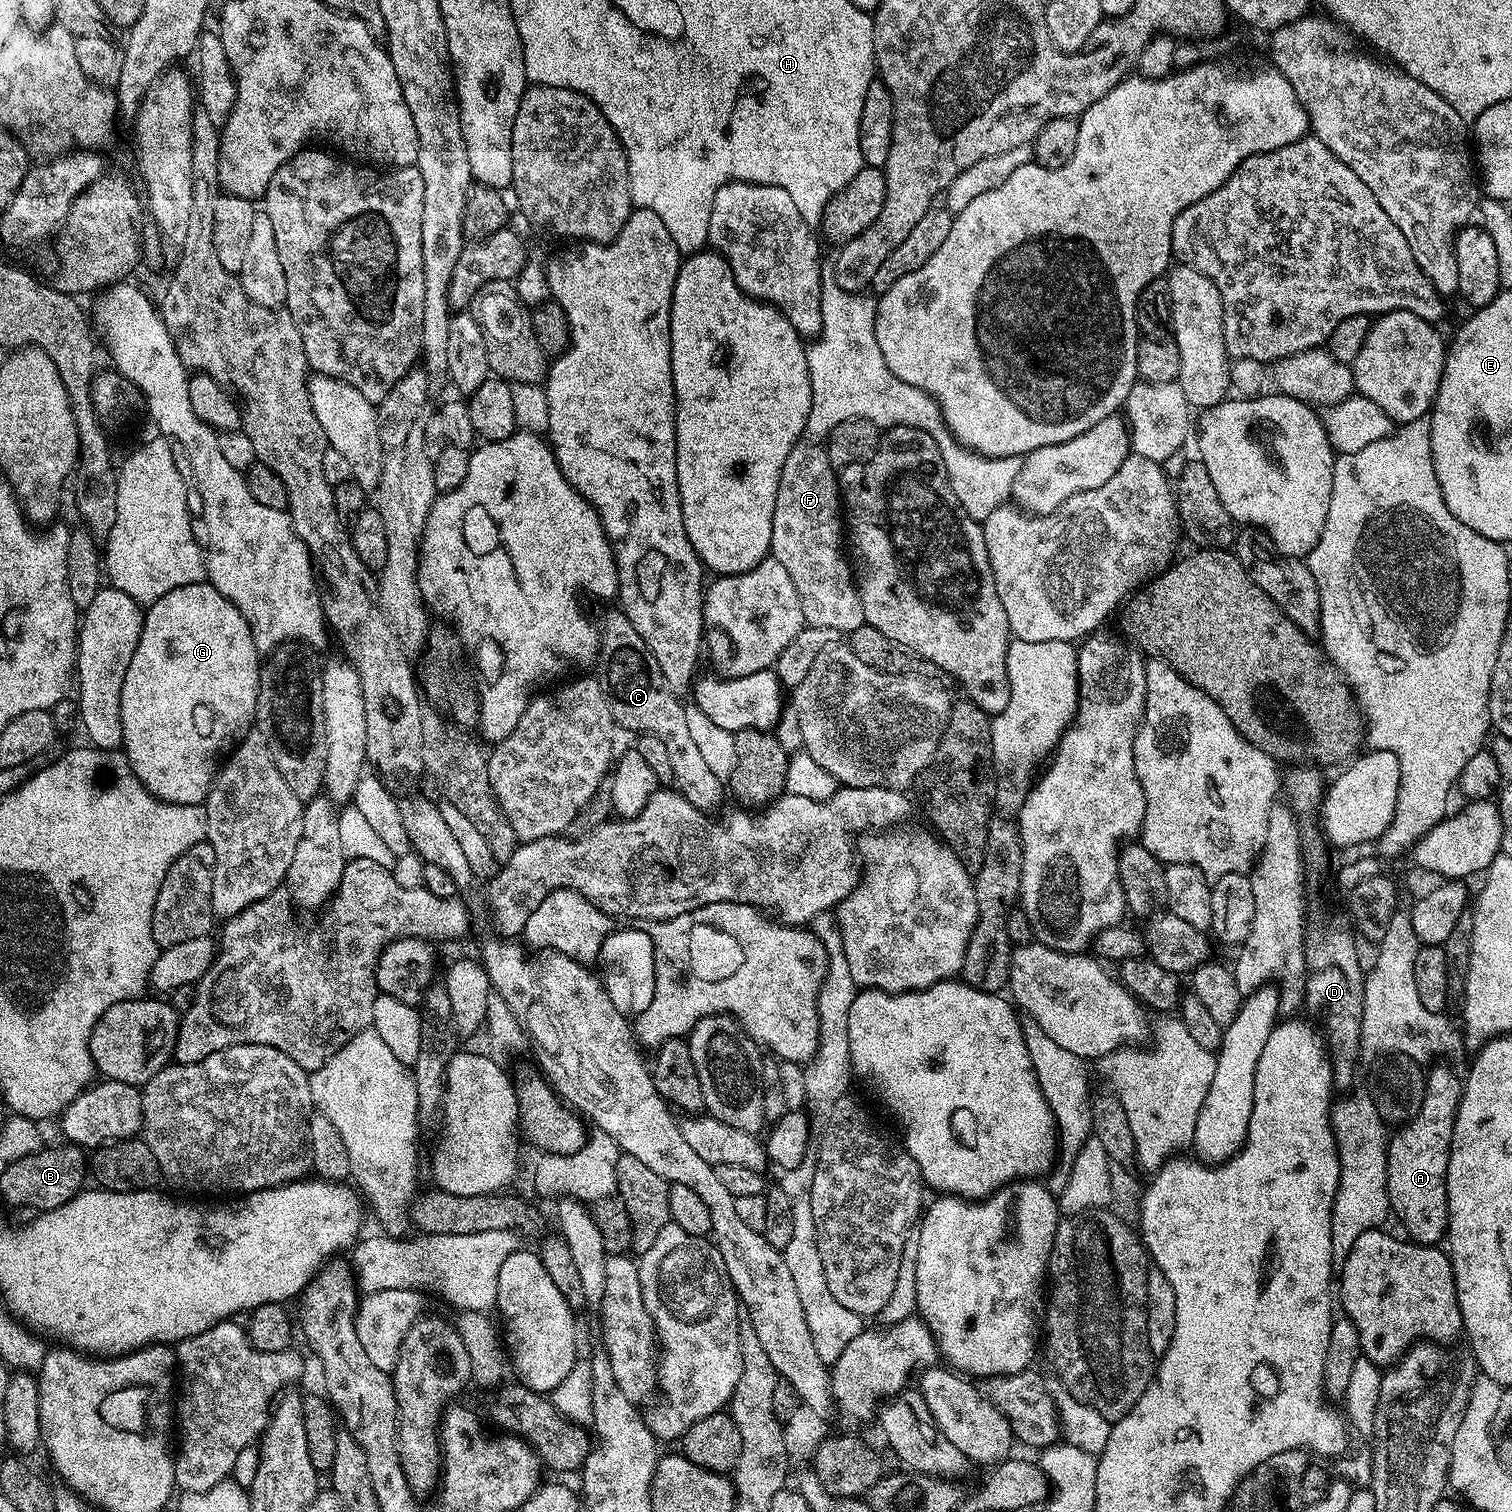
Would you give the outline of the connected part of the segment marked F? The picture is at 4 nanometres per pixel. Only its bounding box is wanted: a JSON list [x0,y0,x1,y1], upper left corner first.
[770,442,864,634]

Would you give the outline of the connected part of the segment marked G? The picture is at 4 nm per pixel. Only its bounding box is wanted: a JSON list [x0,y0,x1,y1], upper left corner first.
[122,582,262,804]

